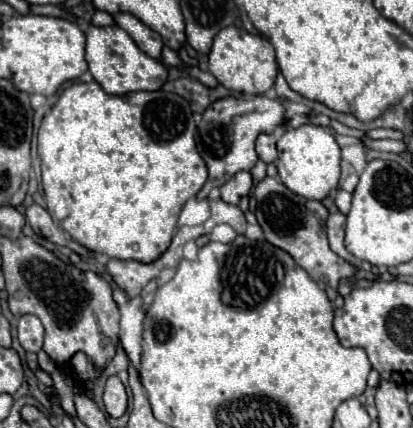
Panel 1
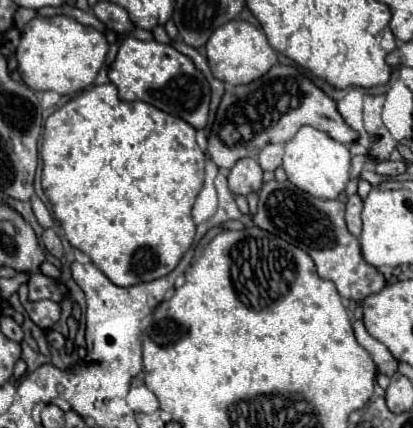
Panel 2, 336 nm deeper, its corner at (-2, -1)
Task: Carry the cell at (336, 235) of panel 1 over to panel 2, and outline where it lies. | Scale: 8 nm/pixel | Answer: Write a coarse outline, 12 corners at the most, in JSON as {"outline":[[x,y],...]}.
{"outline":[[354,194],[346,202],[346,226],[352,236],[362,230],[362,198]]}

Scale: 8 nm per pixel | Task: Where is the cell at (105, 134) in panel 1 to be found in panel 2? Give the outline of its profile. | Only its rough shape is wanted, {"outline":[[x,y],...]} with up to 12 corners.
{"outline":[[90,86],[48,116],[42,188],[116,284],[194,240],[205,152]]}

